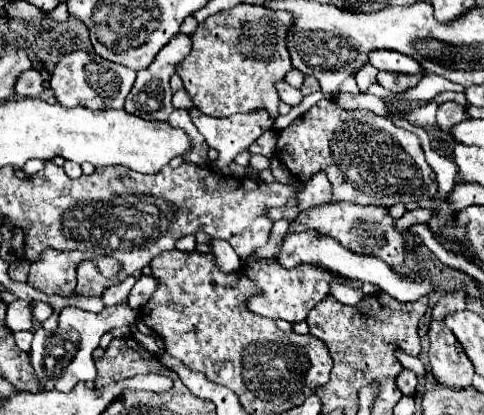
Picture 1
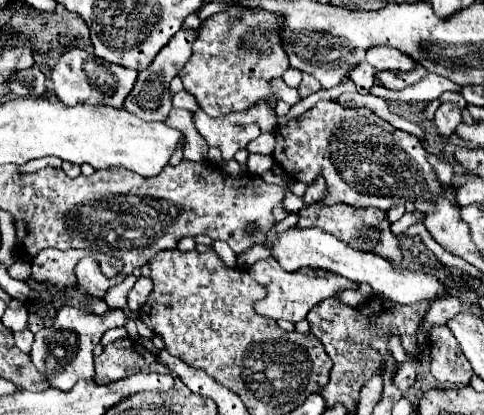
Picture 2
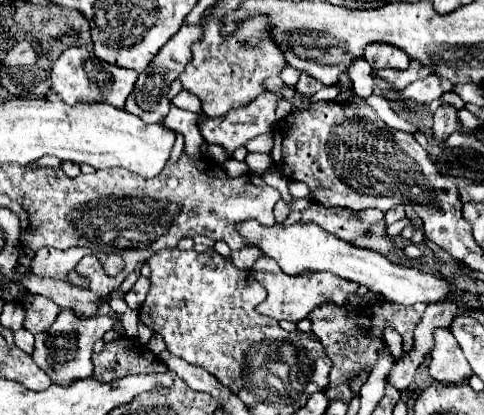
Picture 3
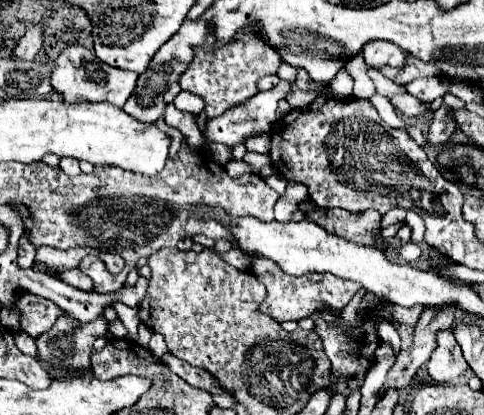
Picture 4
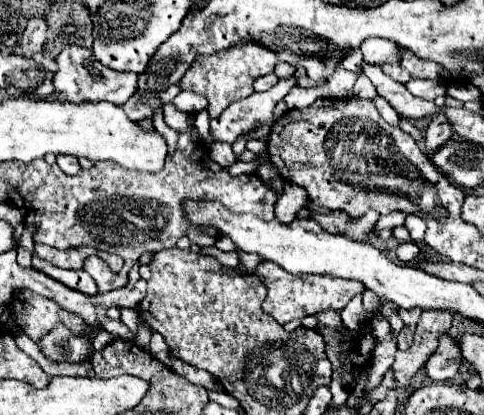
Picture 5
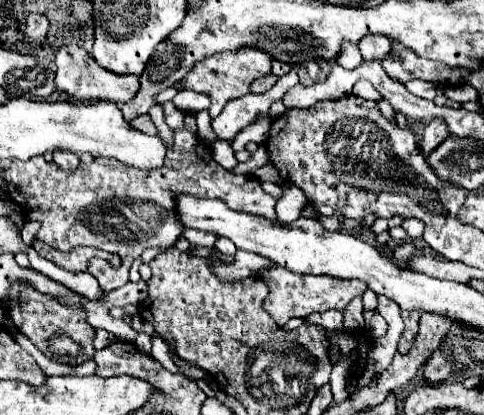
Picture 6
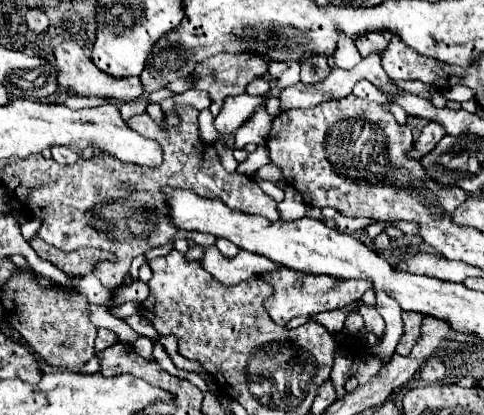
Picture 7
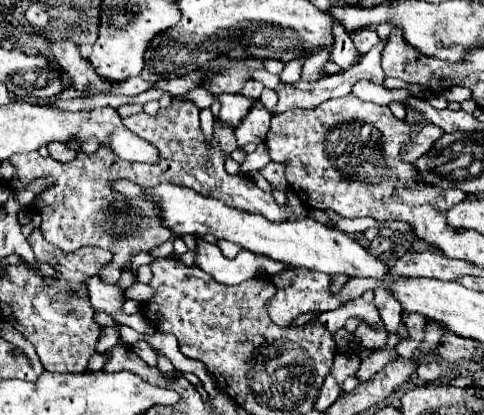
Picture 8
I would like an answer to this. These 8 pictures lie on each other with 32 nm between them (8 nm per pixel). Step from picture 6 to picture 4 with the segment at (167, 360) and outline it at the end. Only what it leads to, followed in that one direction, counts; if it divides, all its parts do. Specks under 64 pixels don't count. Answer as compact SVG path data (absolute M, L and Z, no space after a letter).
M153 332L148 344L148 350L150 350L151 354L158 359L161 359L162 356L168 352L167 345L161 334Z

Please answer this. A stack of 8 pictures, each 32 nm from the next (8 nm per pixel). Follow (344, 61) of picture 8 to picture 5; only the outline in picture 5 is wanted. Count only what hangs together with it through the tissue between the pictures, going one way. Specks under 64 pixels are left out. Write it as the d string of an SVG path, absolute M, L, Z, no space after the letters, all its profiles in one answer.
M356 48L356 52L348 52L348 56L344 56L344 60L340 62L340 66L350 70L350 72L360 72L362 64L364 64L364 60L362 60L358 48Z

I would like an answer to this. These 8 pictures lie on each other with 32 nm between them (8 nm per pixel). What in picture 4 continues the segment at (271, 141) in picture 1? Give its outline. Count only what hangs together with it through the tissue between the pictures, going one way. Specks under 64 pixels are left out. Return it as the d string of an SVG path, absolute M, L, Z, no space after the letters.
M264 134L264 136L254 136L252 140L246 142L246 148L248 148L250 152L268 152L268 148L270 148L270 136L268 136L268 134Z

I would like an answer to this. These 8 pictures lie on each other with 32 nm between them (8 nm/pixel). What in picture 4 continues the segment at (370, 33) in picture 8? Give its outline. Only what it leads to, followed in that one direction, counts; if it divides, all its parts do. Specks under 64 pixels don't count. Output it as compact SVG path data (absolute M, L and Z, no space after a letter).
M370 40L370 44L364 44L364 62L374 68L382 66L404 66L404 52L396 48L396 44L388 44L388 40Z

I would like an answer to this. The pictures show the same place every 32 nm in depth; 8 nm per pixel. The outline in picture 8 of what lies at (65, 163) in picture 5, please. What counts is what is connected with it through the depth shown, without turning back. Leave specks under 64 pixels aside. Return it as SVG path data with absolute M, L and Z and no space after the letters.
M48 144L48 152L58 162L70 162L76 158L76 152L66 148L66 144Z

